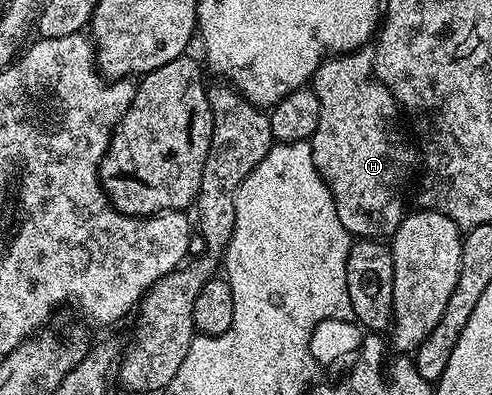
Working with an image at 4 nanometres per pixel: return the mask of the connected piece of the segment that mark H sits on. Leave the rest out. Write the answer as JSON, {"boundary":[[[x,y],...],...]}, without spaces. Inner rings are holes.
{"boundary":[[[368,47],[358,48],[355,52],[344,52],[341,56],[331,56],[328,60],[325,60],[322,62],[320,66],[317,67],[317,72],[313,75],[313,79],[311,81],[311,87],[316,94],[316,96],[319,98],[319,106],[321,109],[319,110],[319,126],[315,130],[315,134],[311,138],[311,143],[313,146],[313,161],[315,162],[315,166],[317,167],[317,173],[321,175],[325,179],[325,184],[328,186],[328,188],[331,190],[331,194],[333,195],[333,201],[335,202],[335,210],[339,214],[339,222],[343,222],[343,226],[346,230],[348,230],[350,237],[353,238],[389,238],[392,237],[393,231],[396,230],[397,225],[401,223],[401,220],[404,216],[407,215],[407,207],[405,208],[405,200],[403,197],[401,197],[401,191],[405,188],[405,183],[409,180],[409,175],[413,172],[413,167],[418,167],[419,164],[419,152],[418,149],[415,147],[414,141],[411,139],[409,141],[409,136],[407,133],[405,133],[405,128],[403,125],[401,125],[401,120],[403,121],[403,112],[402,109],[399,107],[397,103],[397,99],[393,96],[393,93],[389,91],[388,88],[384,88],[379,81],[377,81],[377,77],[373,75],[373,52],[370,51]]]}

